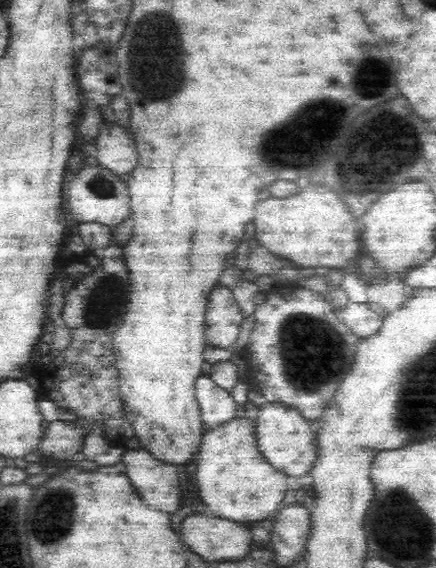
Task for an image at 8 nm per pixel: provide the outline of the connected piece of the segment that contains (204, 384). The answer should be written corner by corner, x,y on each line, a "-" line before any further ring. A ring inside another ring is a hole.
202,374
196,380
195,390
208,428
234,417
237,407
230,390
220,387
211,375

